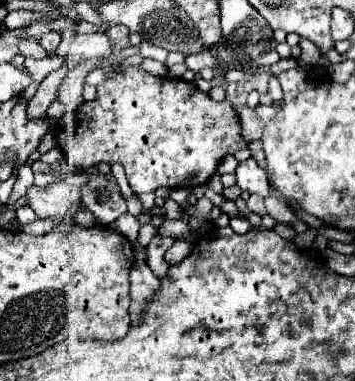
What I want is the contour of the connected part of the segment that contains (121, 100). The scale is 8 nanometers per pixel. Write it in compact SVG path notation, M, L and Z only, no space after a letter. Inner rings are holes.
M131 67L125 73L117 73L115 77L97 85L95 101L83 103L77 111L65 115L59 121L55 139L73 167L93 167L101 161L121 163L127 171L127 181L133 193L139 197L145 209L151 209L155 203L155 191L159 187L193 191L199 185L181 185L181 183L201 183L201 185L207 183L229 149L247 147L247 143L241 139L239 133L241 133L239 117L227 101L215 103L207 93L199 91L189 81L173 77L155 77L147 73L143 67ZM223 119L225 119L225 129L209 129L213 123Z

